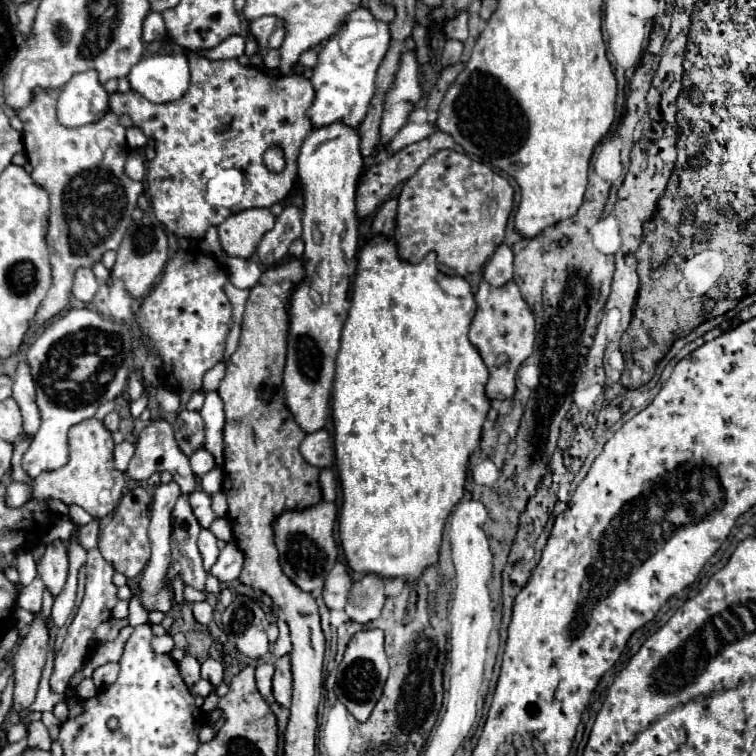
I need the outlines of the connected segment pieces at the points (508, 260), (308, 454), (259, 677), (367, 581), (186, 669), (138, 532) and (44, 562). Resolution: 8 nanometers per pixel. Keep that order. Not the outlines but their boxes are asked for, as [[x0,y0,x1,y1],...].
[[483,244,513,286],[301,430,335,468],[255,664,273,698],[345,574,385,624],[179,652,201,686],[99,488,151,578],[37,540,67,596]]

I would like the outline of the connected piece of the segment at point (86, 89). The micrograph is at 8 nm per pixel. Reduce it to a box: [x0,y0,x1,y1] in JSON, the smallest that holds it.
[57,70,109,128]

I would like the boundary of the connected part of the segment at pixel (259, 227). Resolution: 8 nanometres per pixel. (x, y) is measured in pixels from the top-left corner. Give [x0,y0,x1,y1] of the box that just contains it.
[217,208,275,258]

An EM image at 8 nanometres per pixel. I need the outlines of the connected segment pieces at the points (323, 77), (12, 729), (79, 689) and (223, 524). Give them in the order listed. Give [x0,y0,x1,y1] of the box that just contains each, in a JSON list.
[[307,8,389,128],[7,722,27,742],[76,678,97,700],[209,516,233,542]]

